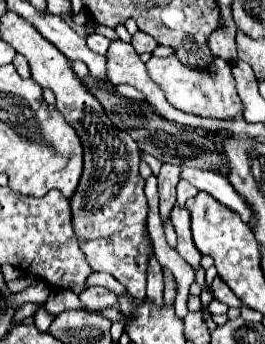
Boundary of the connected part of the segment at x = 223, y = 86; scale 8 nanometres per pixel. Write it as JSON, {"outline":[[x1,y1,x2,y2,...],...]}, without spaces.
{"outline":[[175,55,171,57,151,57,147,63,149,77,163,89,167,101,185,113,213,119,235,119,243,113,243,101,237,95,235,79,231,73,231,63,215,57,207,67,187,67]]}

